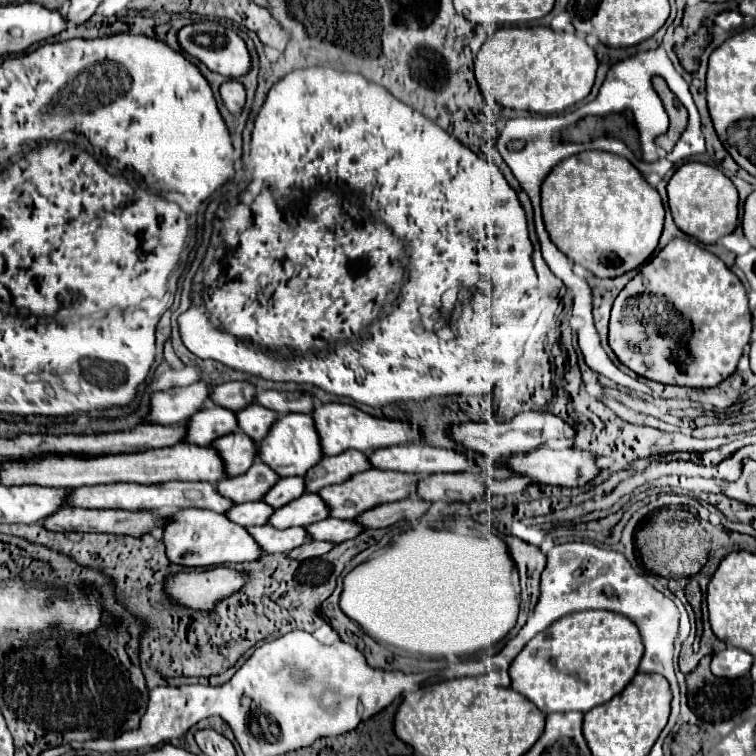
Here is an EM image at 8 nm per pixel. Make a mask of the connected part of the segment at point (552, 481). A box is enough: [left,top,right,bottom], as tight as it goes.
[508,448,600,488]

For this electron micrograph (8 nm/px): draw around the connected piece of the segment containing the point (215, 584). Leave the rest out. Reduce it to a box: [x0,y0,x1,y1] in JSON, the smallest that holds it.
[166,568,244,610]

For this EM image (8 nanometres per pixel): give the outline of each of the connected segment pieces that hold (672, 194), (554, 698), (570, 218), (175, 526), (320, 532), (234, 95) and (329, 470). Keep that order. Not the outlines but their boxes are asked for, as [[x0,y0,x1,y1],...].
[[668,162,738,244],[510,610,644,712],[542,150,664,278],[164,508,264,568],[308,518,366,542],[220,80,246,116],[306,450,370,492]]

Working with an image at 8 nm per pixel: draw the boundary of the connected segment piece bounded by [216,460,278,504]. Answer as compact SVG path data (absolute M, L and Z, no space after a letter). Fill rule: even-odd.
M256 460L248 472L244 472L242 476L226 478L218 482L216 488L222 496L234 500L236 504L242 504L262 500L262 492L268 492L276 482L278 476L274 476L274 472L266 468L266 464L258 464Z

